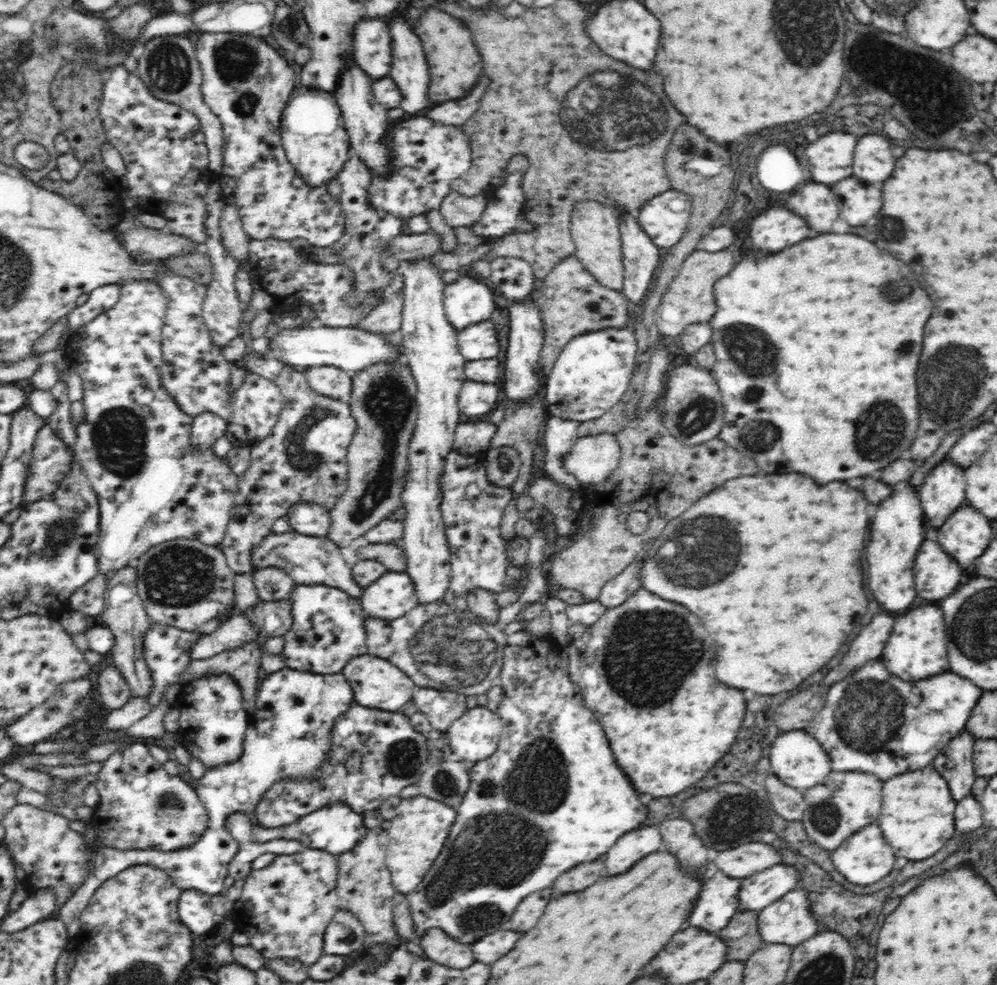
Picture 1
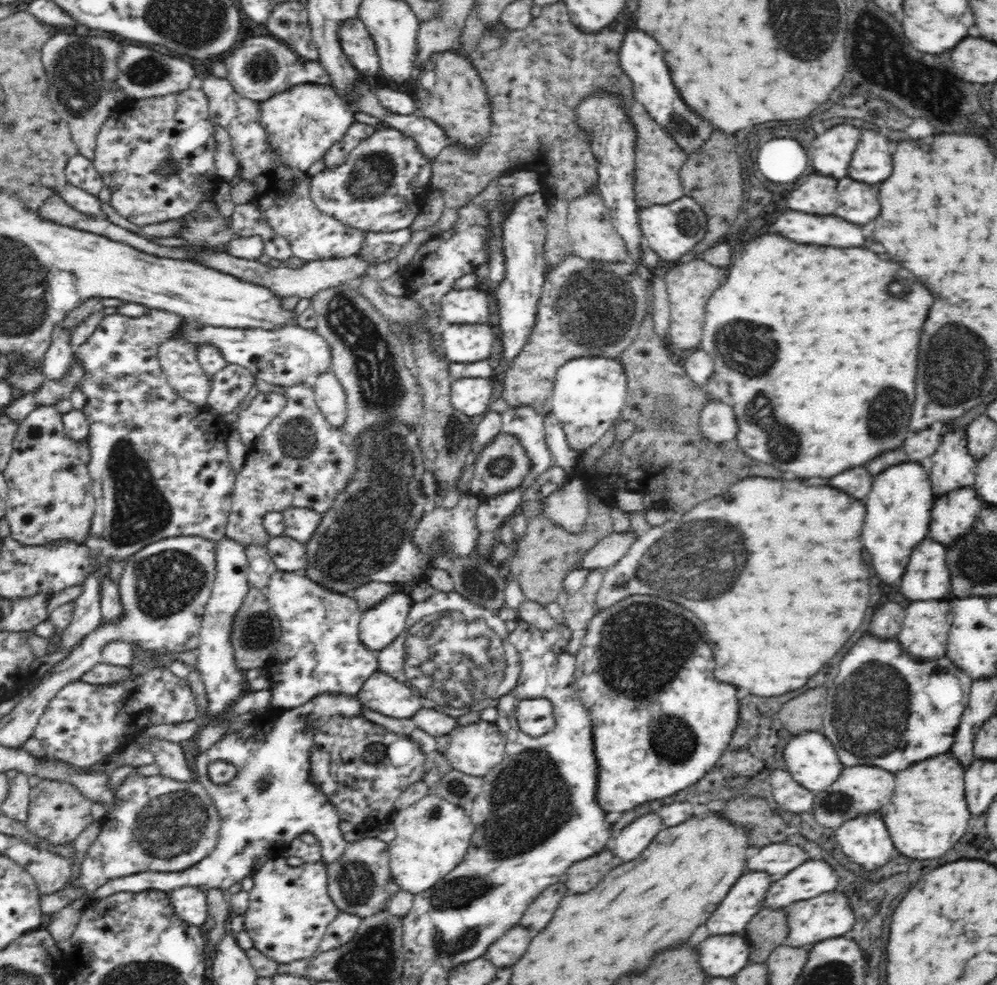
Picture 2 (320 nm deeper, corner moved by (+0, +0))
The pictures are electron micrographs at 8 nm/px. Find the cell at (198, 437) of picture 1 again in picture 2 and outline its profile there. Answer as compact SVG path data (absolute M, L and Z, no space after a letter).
M227 364L211 378L211 389L205 408L222 417L233 412L255 384L255 376L250 370L238 364Z

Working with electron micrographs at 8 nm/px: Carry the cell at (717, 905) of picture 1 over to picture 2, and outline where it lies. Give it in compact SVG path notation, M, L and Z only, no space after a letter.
M766 872L744 874L706 922L710 934L743 933L753 916L763 909L764 896L774 879Z

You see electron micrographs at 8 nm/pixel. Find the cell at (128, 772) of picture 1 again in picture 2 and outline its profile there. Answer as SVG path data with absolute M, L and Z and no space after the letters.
M134 771L115 789L114 795L116 802L108 806L106 816L100 821L100 834L90 846L86 859L80 864L78 878L70 878L64 884L64 889L80 887L94 892L108 880L139 872L180 872L200 863L214 850L221 827L220 817L212 799L197 782L178 782L161 775L144 777Z

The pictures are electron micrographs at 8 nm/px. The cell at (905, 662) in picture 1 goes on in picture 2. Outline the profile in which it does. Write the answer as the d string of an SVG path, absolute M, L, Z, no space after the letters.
M942 600L912 602L904 610L902 630L898 634L902 650L920 660L934 660L946 654L948 632L952 624L950 604Z

